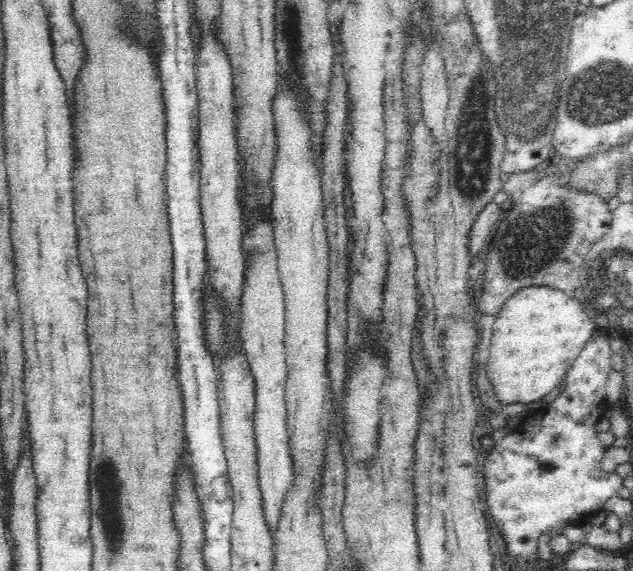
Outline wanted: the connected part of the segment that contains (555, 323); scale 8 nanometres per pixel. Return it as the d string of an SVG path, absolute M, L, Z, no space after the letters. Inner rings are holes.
M528 286L526 288L520 289L517 293L514 293L510 298L507 298L504 301L504 304L501 306L500 312L498 312L498 314L490 322L487 323L488 334L490 334L490 330L492 330L492 324L494 324L494 336L492 336L492 342L488 342L488 338L490 338L488 334L487 334L487 340L485 341L485 344L488 346L488 348L490 348L490 350L488 351L488 355L489 355L488 361L485 364L485 371L487 372L487 377L489 378L489 381L492 383L492 386L494 387L498 400L500 400L500 402L503 402L504 404L511 404L511 405L530 404L530 402L536 402L536 400L540 400L540 398L544 398L544 396L550 394L550 392L552 392L552 390L554 390L556 386L562 383L562 380L566 378L566 374L568 370L570 370L570 366L573 364L574 360L578 358L578 354L582 352L582 348L584 348L584 344L586 344L586 342L588 342L588 340L590 340L590 338L592 338L592 336L598 331L598 326L595 323L595 321L592 318L590 318L589 313L590 313L590 306L584 306L584 304L582 304L578 299L570 298L565 292L556 290L555 288L550 288L548 286Z

